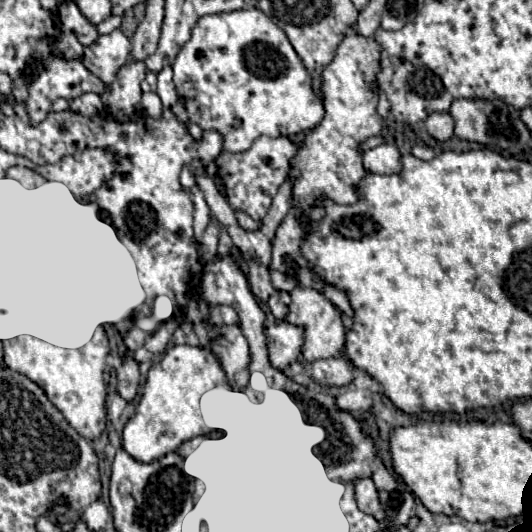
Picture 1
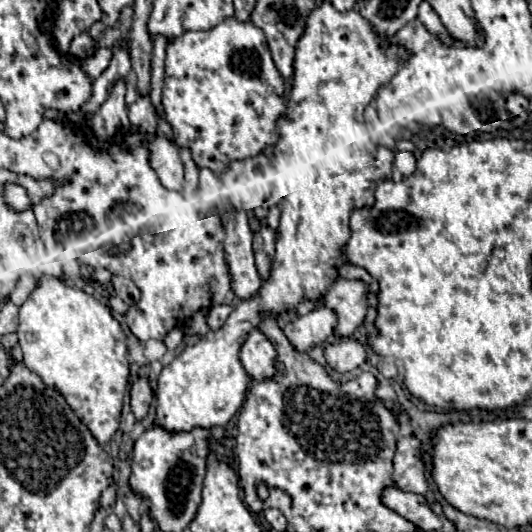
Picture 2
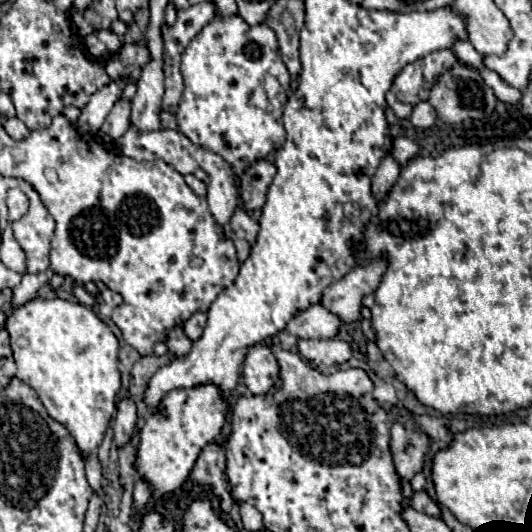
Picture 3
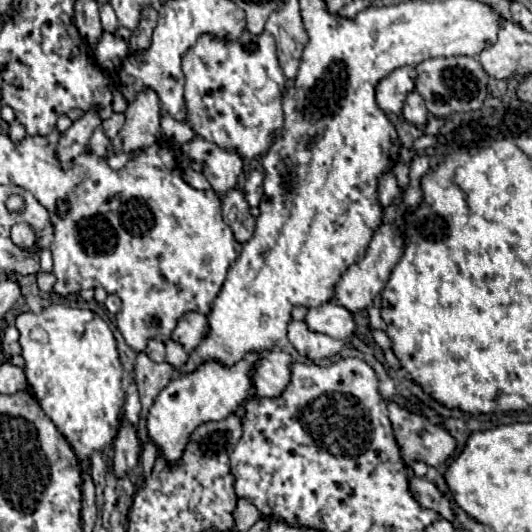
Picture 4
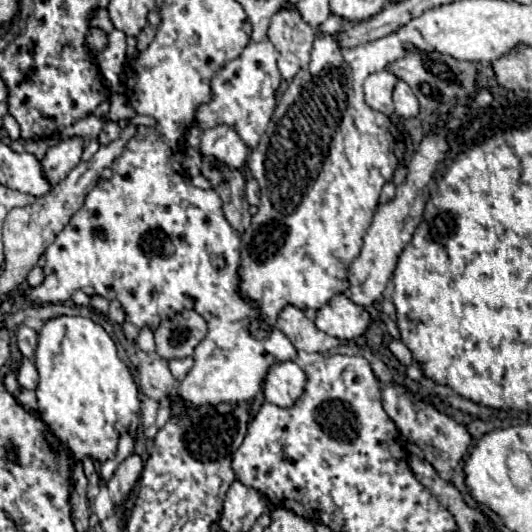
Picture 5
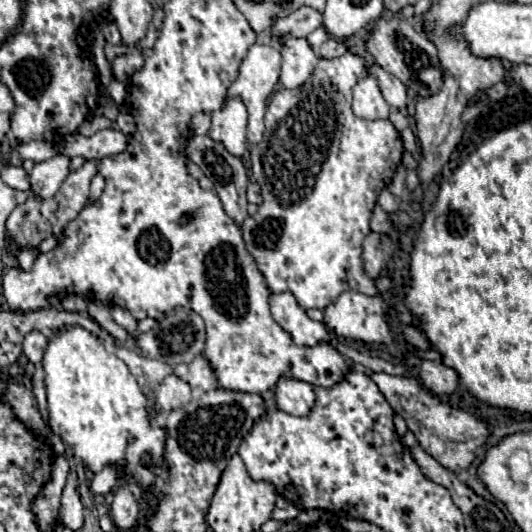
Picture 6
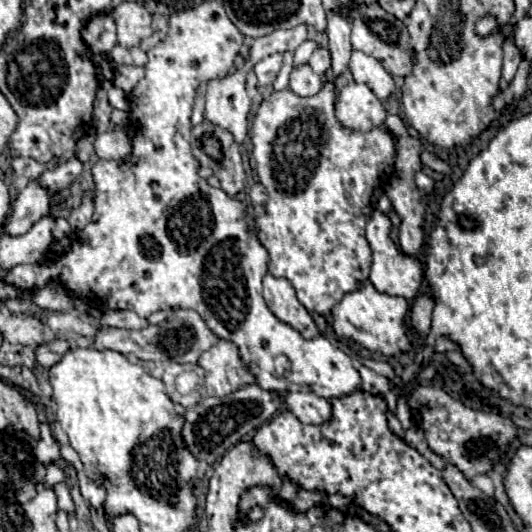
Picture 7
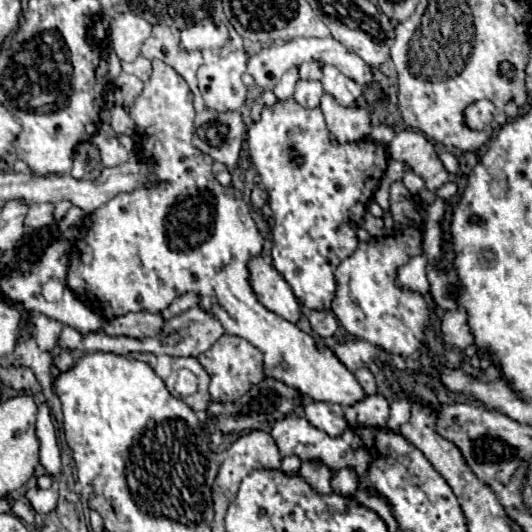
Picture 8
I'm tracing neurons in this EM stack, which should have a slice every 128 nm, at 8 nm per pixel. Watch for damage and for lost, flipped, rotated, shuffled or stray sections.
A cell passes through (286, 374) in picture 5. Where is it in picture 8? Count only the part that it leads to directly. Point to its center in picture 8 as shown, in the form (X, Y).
(326, 417)

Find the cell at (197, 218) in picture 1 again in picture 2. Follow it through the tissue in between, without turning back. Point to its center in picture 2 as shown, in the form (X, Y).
(191, 174)

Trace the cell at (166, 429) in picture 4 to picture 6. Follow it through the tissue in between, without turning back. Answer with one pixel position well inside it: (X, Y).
(155, 241)

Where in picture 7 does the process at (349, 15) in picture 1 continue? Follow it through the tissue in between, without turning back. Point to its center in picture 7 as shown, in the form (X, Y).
(304, 82)

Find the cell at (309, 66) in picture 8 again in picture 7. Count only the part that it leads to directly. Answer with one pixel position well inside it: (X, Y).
(321, 60)

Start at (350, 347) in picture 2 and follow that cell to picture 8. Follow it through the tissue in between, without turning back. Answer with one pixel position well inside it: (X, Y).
(274, 292)

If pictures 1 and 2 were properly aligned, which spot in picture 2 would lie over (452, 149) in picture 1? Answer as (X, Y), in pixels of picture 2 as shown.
(466, 144)

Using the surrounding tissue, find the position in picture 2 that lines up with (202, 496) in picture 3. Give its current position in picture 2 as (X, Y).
(216, 491)

